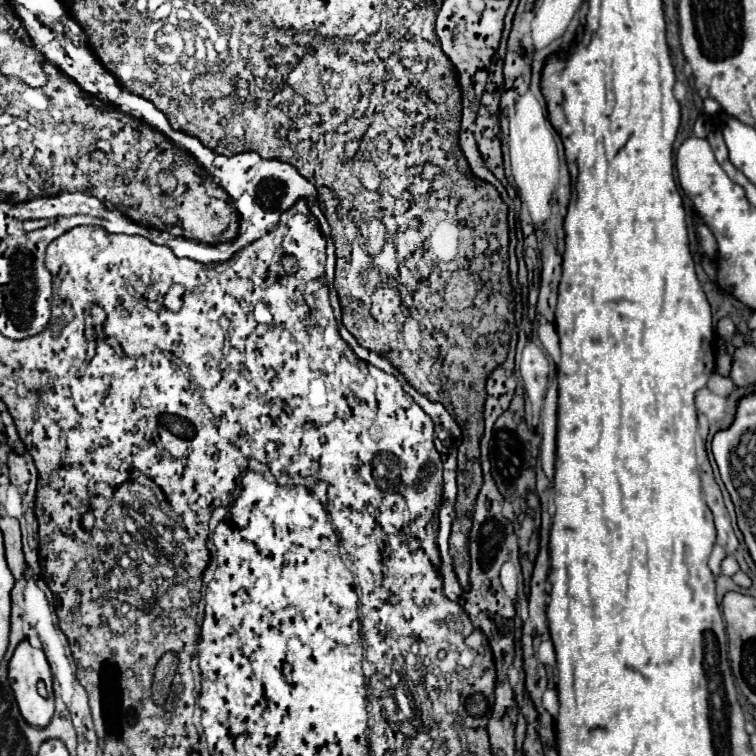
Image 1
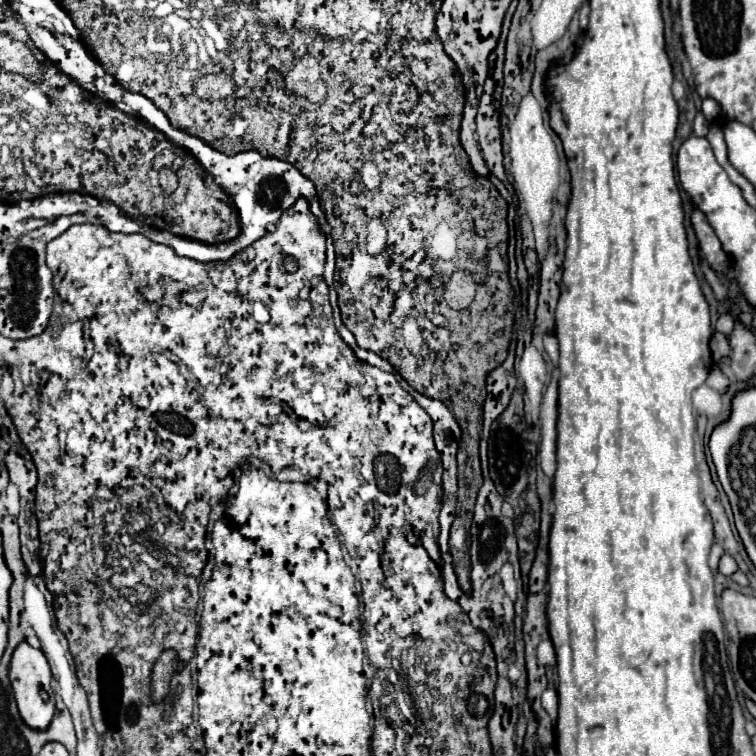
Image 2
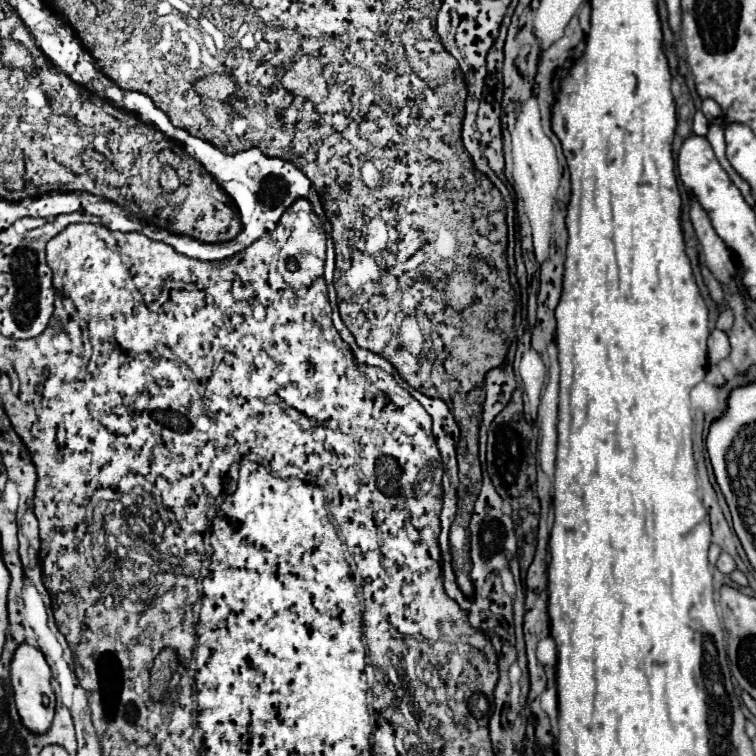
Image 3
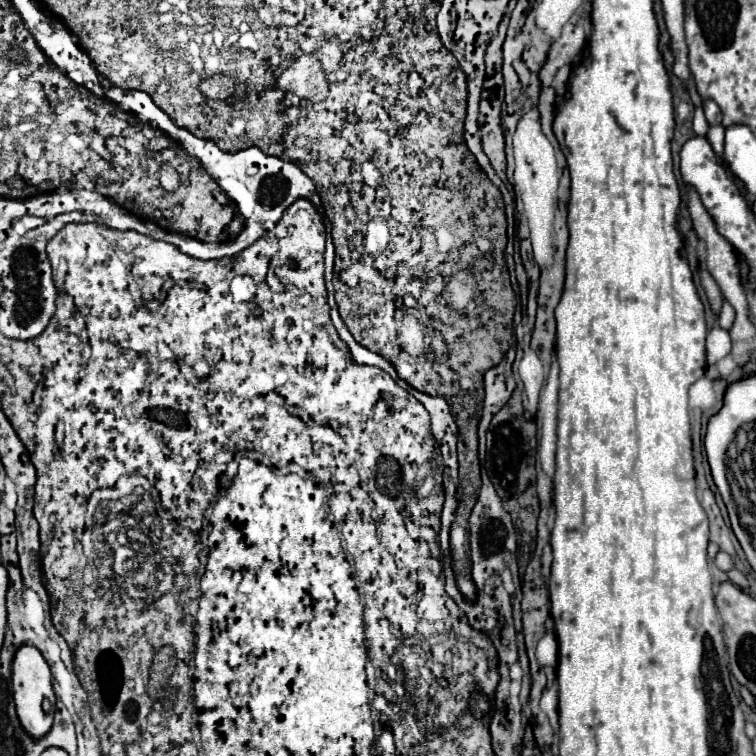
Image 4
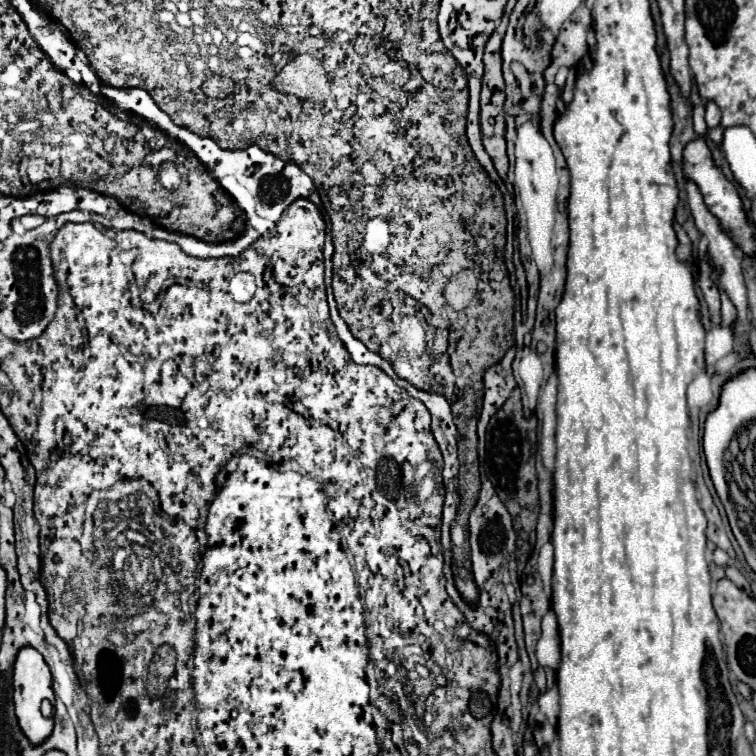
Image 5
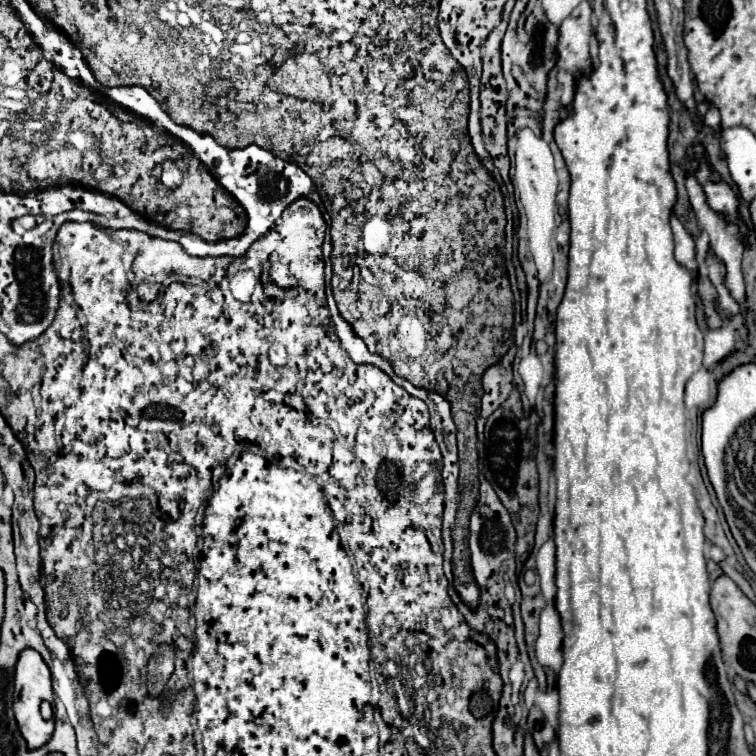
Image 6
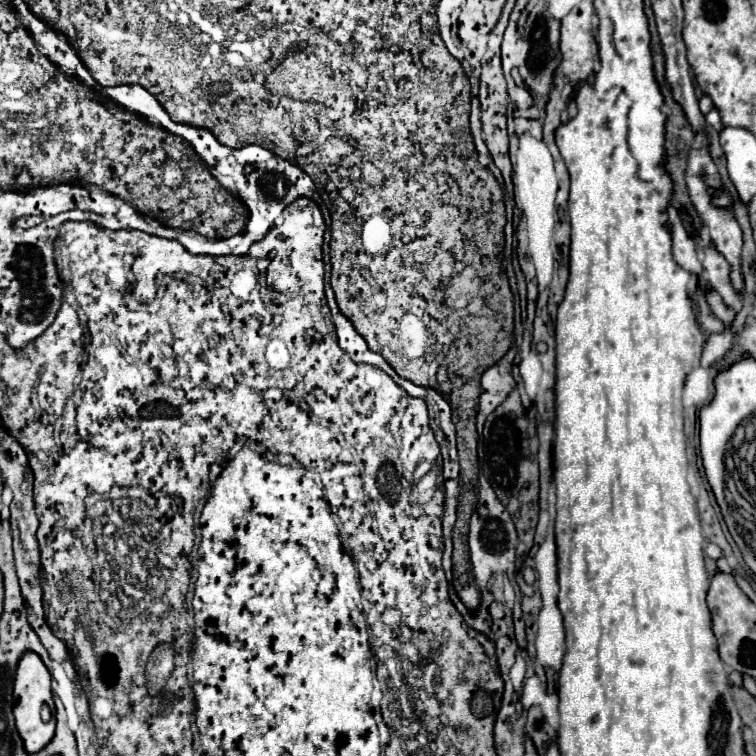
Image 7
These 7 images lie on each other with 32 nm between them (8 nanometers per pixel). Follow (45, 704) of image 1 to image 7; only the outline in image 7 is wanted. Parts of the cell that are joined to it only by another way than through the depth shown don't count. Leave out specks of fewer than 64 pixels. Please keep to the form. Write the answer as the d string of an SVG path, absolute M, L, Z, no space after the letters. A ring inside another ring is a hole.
M26 652L18 664L16 670L16 680L14 680L14 718L16 718L16 730L24 742L24 750L28 754L40 752L54 736L56 722L44 724L40 718L42 704L48 704L50 710L54 710L54 700L52 700L52 690L50 690L50 672L42 664L40 656L34 652Z

